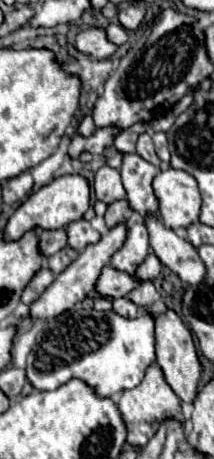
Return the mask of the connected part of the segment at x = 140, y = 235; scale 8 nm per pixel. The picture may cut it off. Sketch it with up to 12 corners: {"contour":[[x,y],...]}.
{"contour":[[142,222],[128,224],[124,246],[112,268],[134,274],[148,256],[148,232]]}

